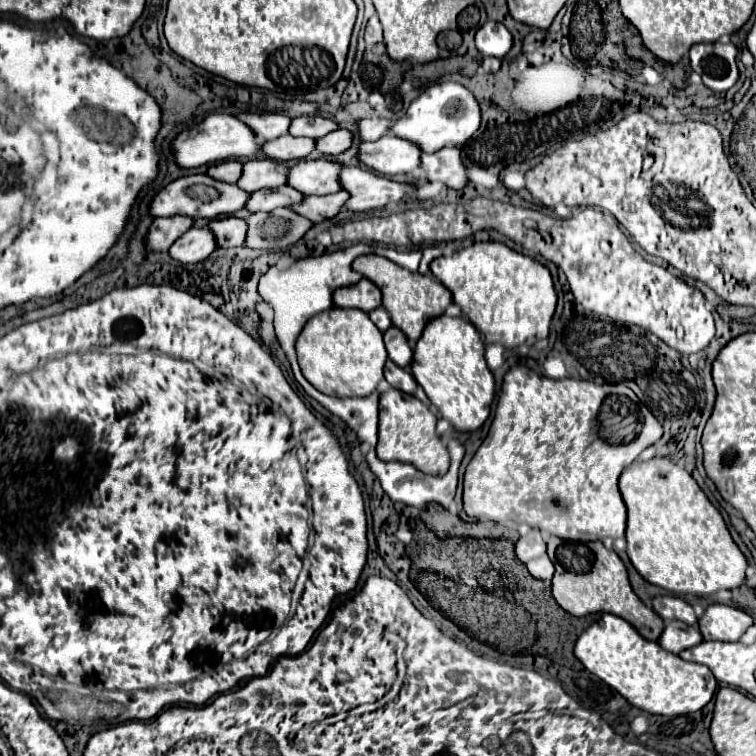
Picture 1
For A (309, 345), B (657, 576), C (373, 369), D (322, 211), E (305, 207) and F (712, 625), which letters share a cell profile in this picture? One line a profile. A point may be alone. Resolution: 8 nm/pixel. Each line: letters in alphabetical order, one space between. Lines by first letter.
A C
B
D E
F

